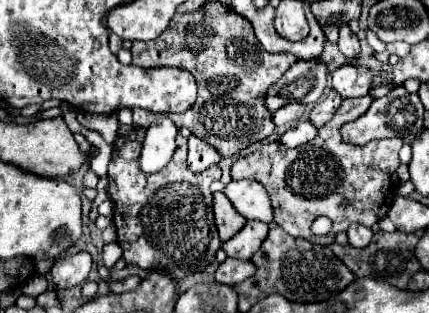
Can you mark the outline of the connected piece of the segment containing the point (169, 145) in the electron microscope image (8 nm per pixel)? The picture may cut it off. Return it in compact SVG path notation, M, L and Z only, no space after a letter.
M160 116L152 122L152 126L146 130L142 152L138 158L140 170L144 170L144 174L156 174L172 160L176 134L178 128L168 116Z

